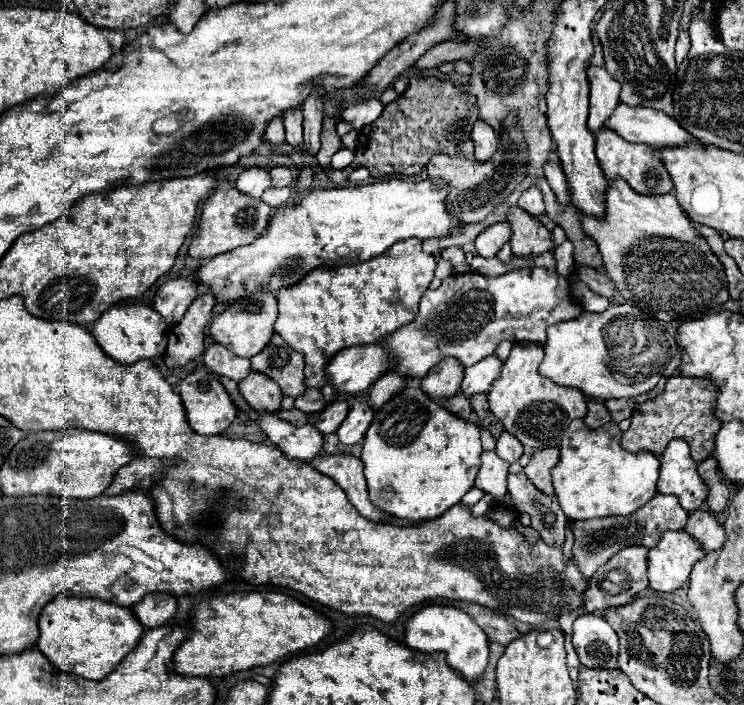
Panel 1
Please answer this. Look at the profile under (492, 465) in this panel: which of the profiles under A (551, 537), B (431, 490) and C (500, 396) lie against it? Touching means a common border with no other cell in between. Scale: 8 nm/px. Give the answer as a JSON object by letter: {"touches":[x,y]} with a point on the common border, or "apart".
{"A":{"touches":[506,482]},"B":{"touches":[478,468]},"C":"apart"}

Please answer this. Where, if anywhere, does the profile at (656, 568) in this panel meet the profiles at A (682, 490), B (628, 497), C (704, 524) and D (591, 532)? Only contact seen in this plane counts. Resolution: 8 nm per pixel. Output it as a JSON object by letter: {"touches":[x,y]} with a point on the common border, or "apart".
{"A":"apart","B":"apart","C":{"touches":[695,540]},"D":{"touches":[663,533]}}

